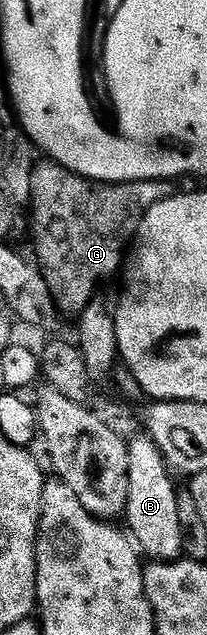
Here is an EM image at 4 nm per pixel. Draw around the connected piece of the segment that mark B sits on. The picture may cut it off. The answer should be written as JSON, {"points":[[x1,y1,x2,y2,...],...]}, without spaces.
{"points":[[141,438,129,440,128,443,128,501,124,522,130,526,129,534,137,550,147,560,150,558,150,561,178,561,183,558,177,513,178,491,170,480,172,472,166,465,166,458,158,452,150,438]]}

